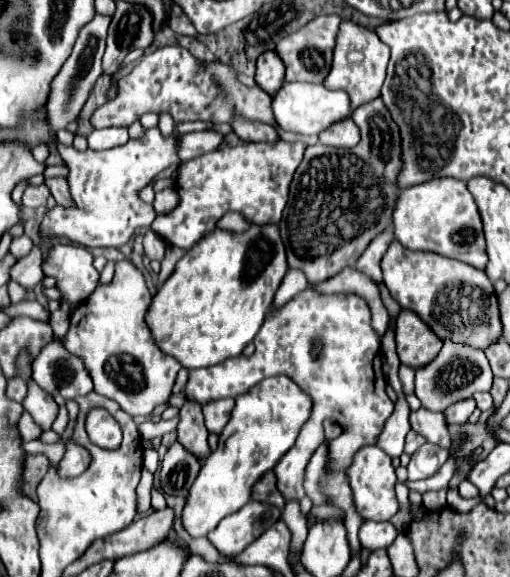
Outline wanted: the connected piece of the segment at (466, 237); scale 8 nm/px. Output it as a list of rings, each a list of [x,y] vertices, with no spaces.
[[[434,178],[432,182],[402,190],[394,208],[394,236],[408,250],[436,252],[480,270],[484,270],[488,262],[476,202],[468,192],[466,182],[454,178]]]

